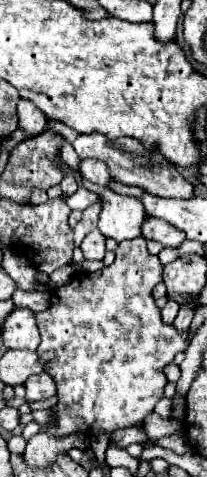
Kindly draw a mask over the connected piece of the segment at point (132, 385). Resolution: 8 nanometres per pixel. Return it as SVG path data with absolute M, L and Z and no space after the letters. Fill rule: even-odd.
M138 236L134 240L124 240L118 244L116 248L116 260L110 264L110 266L104 266L102 270L98 272L92 272L92 274L76 274L72 278L72 282L68 286L62 286L58 290L52 292L52 308L46 310L46 312L40 312L36 314L36 320L38 320L38 328L40 328L40 334L42 334L42 342L38 346L38 352L48 352L48 350L56 350L56 358L52 362L48 362L46 366L46 372L56 380L56 386L58 386L58 404L52 408L52 412L56 414L58 422L54 428L40 428L40 432L48 432L48 434L56 434L56 436L64 436L64 434L72 434L72 432L82 432L82 434L98 434L102 430L106 432L114 432L118 428L130 428L130 426L136 426L138 422L142 422L156 406L156 402L164 396L164 386L166 386L166 376L162 372L162 368L166 364L170 364L174 360L174 356L178 352L184 352L186 346L188 346L188 332L180 334L174 330L174 326L166 326L162 324L162 318L160 318L160 310L156 308L154 304L154 298L152 298L152 288L162 282L162 264L158 260L158 256L152 256L148 250L146 250L146 238L144 236Z

